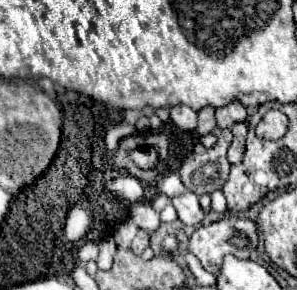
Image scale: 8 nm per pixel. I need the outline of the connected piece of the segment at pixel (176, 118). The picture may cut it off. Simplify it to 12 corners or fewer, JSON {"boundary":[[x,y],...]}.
{"boundary":[[186,104],[170,108],[172,122],[182,130],[196,128],[196,112]]}

